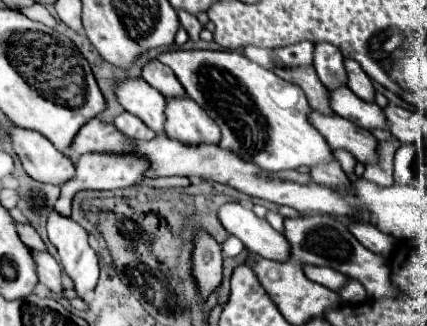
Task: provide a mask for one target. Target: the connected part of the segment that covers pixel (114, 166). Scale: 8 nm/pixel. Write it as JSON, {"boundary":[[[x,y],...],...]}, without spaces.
{"boundary":[[[86,153],[78,159],[76,163],[76,175],[62,185],[62,193],[56,201],[56,211],[62,215],[70,215],[72,209],[72,199],[76,193],[80,191],[112,191],[112,189],[120,189],[120,187],[130,187],[134,183],[138,183],[146,171],[150,169],[150,161],[142,159],[140,153],[128,153],[128,155],[120,155],[120,153]]]}

